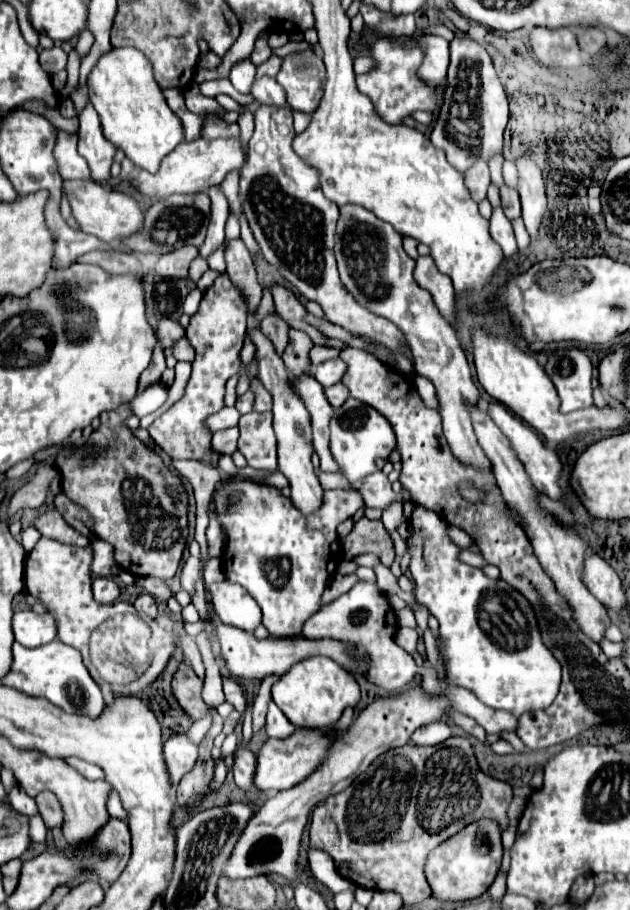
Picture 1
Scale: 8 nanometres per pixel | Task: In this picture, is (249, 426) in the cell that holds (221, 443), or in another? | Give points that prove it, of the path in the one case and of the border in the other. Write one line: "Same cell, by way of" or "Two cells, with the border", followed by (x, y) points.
Two cells, with the border (238, 427), (238, 451)

